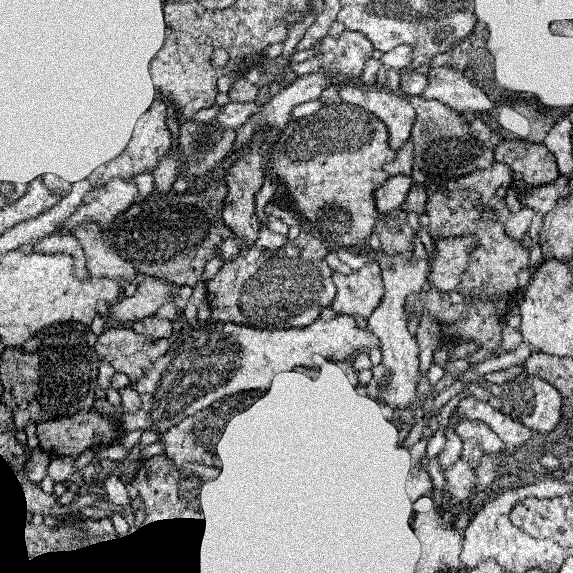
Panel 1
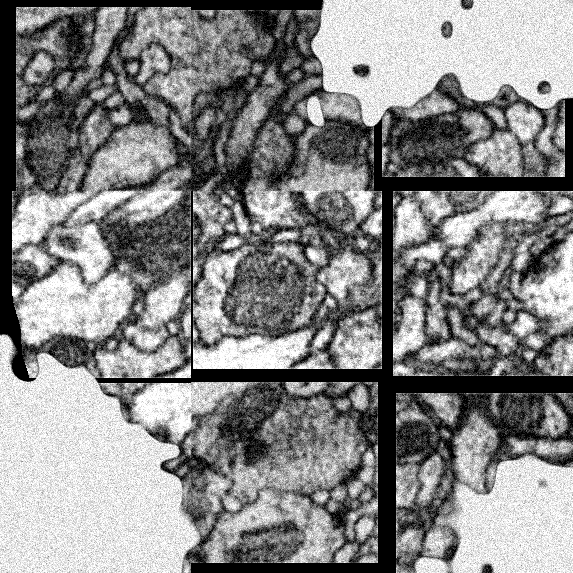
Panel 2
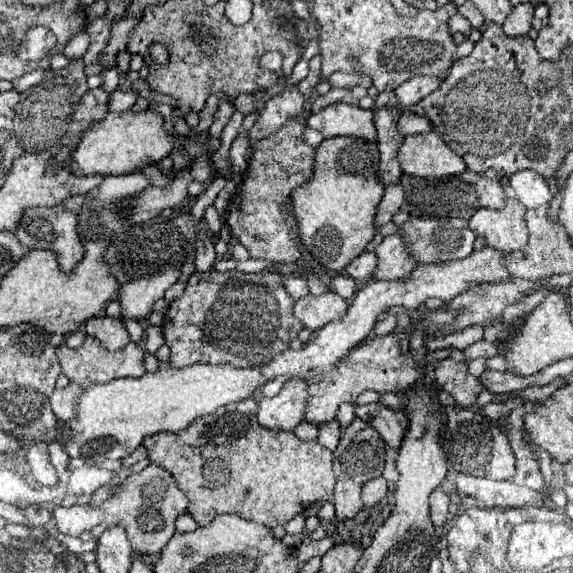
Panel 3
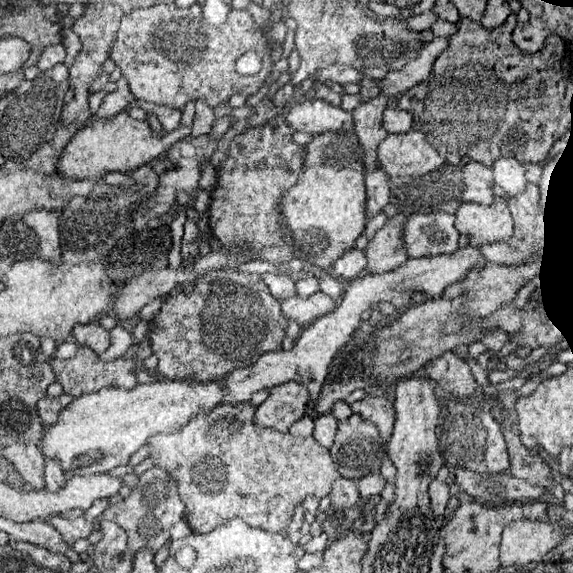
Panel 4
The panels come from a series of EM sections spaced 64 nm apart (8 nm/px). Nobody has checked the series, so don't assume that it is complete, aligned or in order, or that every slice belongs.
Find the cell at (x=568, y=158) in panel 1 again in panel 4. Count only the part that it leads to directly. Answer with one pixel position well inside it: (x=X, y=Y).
(x=510, y=175)

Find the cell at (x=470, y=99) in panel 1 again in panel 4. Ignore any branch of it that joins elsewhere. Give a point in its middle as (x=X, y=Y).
(x=411, y=154)

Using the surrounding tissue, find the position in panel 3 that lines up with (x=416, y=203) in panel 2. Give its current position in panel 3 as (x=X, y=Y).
(x=397, y=246)

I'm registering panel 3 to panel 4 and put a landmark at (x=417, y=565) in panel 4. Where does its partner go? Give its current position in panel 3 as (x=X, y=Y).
(x=418, y=569)

